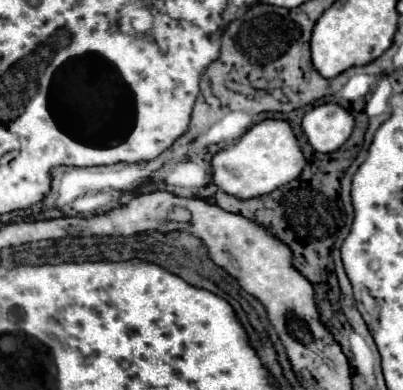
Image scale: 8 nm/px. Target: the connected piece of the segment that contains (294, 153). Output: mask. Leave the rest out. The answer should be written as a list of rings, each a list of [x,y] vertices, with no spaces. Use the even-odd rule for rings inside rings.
[[[262,120],[260,124],[252,126],[236,144],[220,150],[212,158],[212,180],[218,190],[238,196],[240,200],[248,200],[270,194],[276,188],[296,180],[304,164],[304,156],[290,124],[286,120]]]

